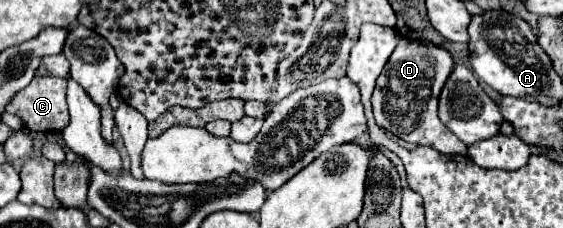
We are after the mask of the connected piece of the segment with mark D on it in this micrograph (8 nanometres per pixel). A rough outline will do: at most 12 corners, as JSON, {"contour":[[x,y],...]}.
{"contour":[[401,39],[371,97],[377,125],[443,155],[467,145],[437,117],[453,57]]}

